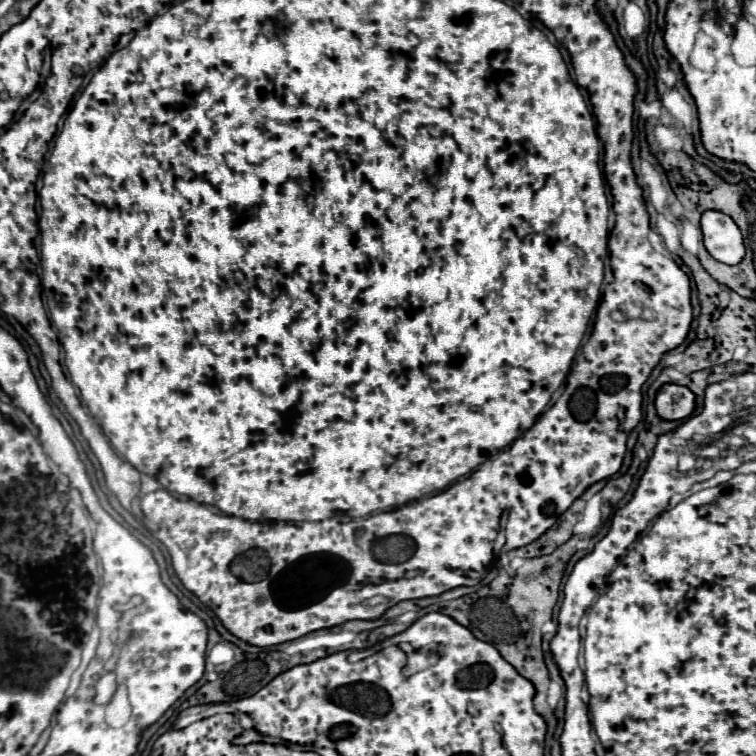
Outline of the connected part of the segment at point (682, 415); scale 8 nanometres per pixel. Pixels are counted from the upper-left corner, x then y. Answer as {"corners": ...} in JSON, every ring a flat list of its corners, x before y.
{"corners":[[674,383,662,385,662,389,656,395,654,407,660,419,666,421,686,419,694,411,694,393,682,385,674,385]]}

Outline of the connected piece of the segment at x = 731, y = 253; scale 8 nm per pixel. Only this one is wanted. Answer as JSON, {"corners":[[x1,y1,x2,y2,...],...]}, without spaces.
{"corners":[[710,209,702,213,700,225,704,233,704,247,714,259,726,265,736,265,742,261,746,253,742,233,726,213]]}

